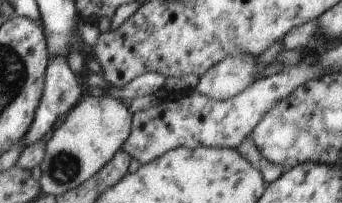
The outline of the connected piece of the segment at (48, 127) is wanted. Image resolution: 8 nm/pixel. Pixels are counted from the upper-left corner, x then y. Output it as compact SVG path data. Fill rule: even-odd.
M58 55L48 56L43 95L35 110L33 121L24 135L24 147L48 137L64 115L81 99L82 85L80 77L69 68L65 58L58 58Z

